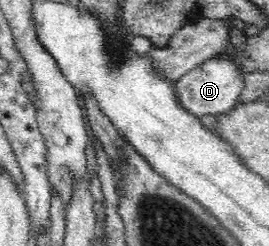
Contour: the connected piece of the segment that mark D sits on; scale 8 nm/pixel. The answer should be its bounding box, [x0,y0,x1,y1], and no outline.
[175,53,244,117]

